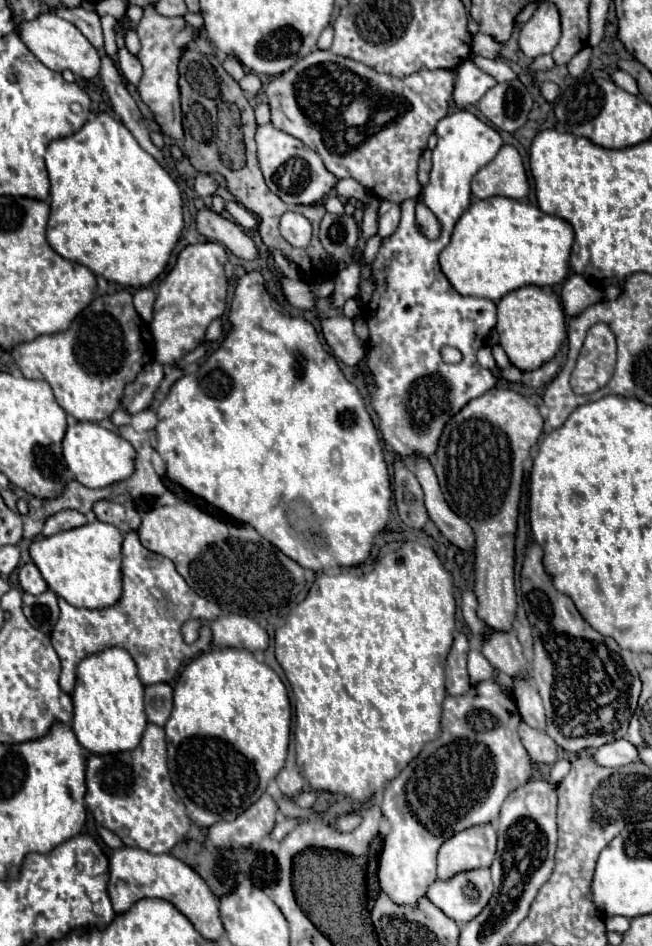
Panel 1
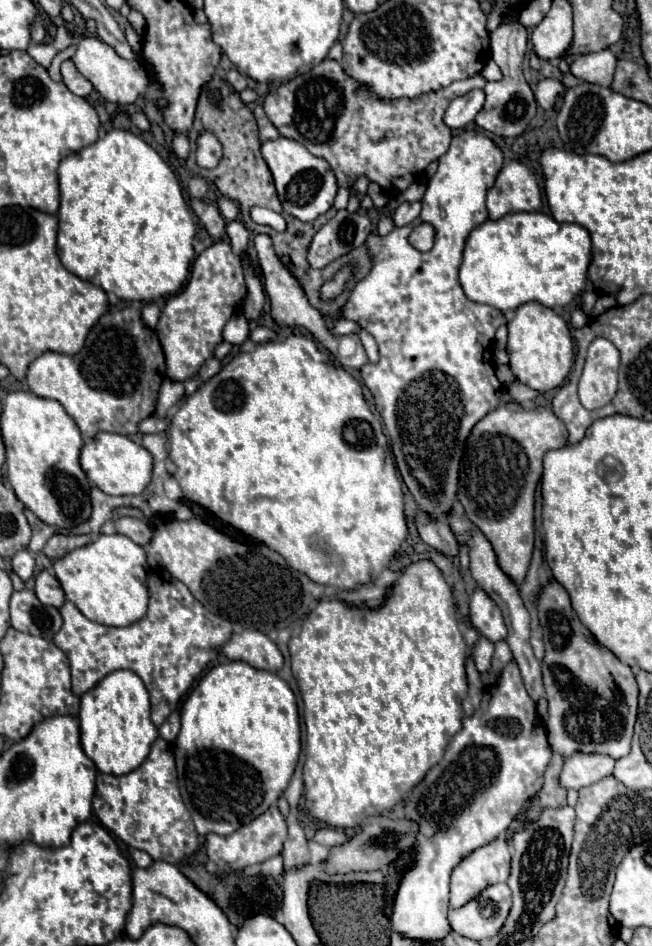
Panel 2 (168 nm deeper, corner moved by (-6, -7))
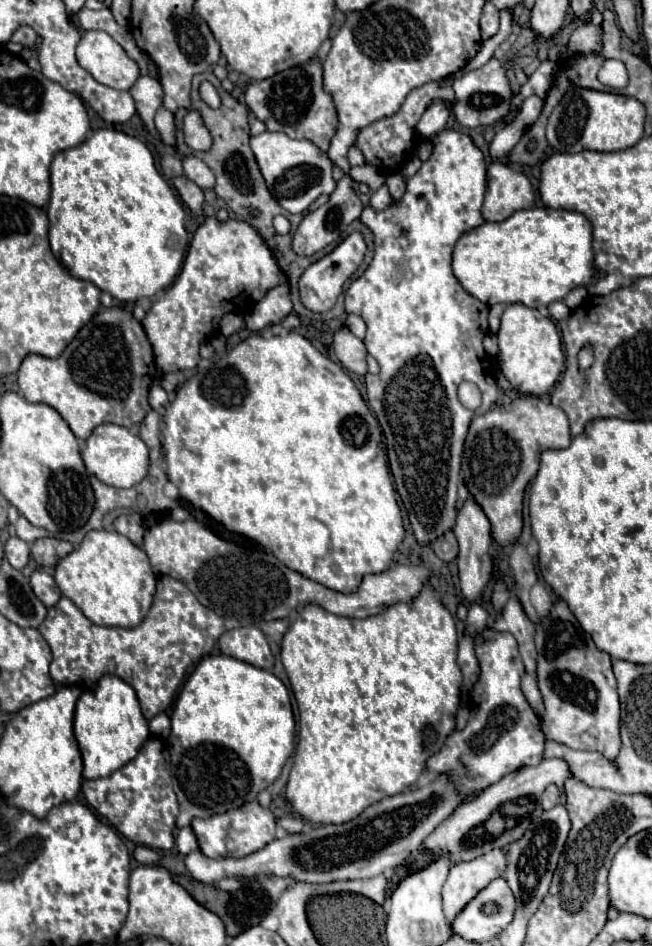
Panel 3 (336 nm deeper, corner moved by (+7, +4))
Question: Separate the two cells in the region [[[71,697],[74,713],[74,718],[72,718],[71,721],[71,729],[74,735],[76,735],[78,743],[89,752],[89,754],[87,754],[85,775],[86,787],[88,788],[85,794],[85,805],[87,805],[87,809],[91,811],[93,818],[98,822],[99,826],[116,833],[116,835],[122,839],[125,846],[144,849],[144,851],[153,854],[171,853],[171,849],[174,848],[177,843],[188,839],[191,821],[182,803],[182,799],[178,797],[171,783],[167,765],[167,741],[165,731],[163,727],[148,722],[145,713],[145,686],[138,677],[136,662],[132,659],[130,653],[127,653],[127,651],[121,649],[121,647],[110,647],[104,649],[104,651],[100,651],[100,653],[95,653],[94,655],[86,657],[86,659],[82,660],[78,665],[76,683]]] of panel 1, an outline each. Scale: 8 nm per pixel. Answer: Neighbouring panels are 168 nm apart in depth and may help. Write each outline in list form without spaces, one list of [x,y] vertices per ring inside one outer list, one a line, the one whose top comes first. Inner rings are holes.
[[[110,647],[86,657],[77,668],[76,683],[73,690],[72,702],[74,718],[71,729],[76,740],[89,754],[108,755],[133,751],[142,740],[143,733],[148,725],[145,713],[145,686],[138,677],[136,662],[121,647]]]
[[[148,723],[140,745],[133,751],[87,754],[85,777],[87,809],[99,826],[116,833],[125,846],[163,854],[171,853],[177,843],[188,839],[191,821],[171,783],[163,727]]]

